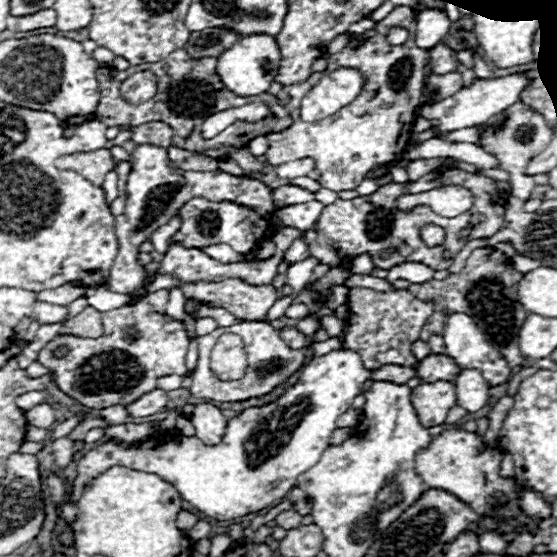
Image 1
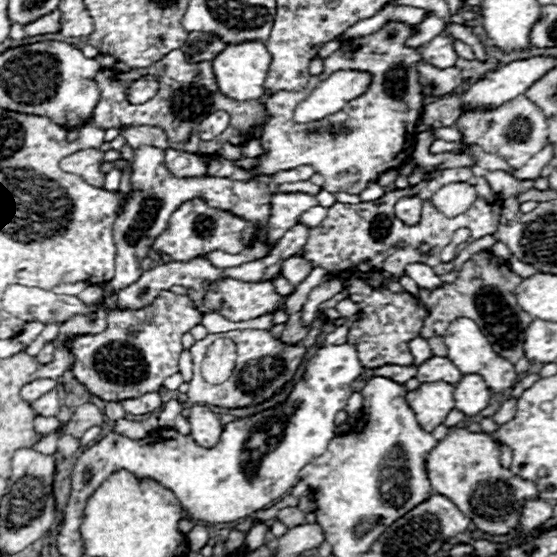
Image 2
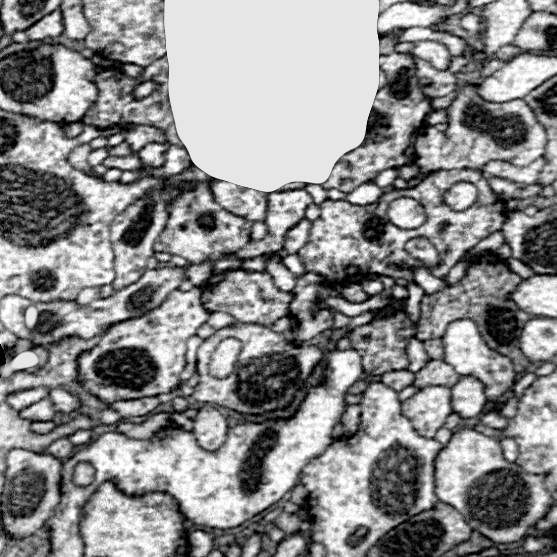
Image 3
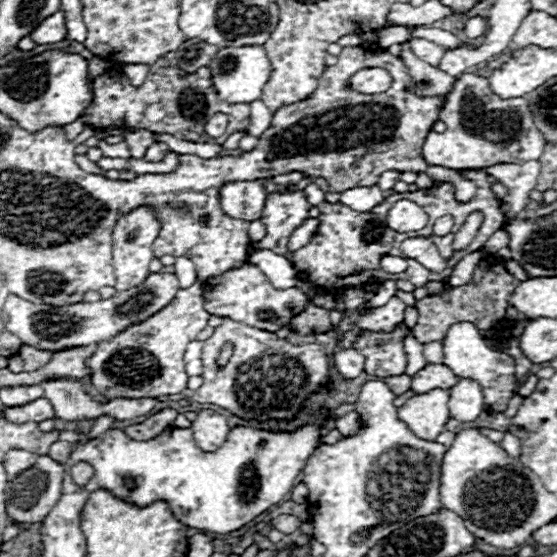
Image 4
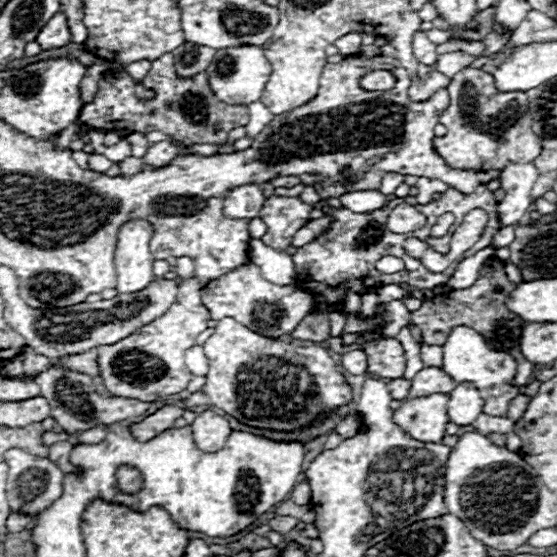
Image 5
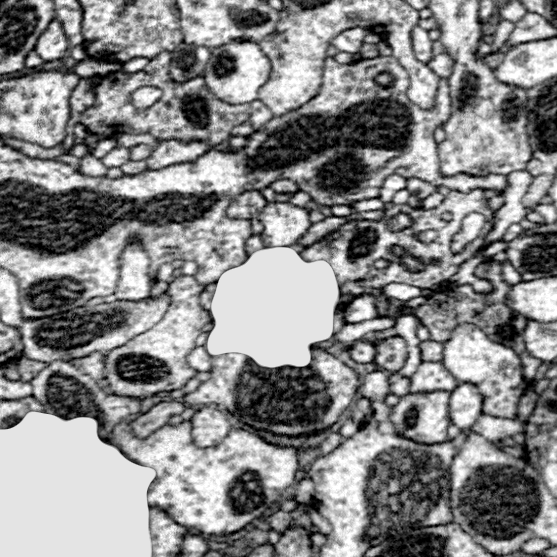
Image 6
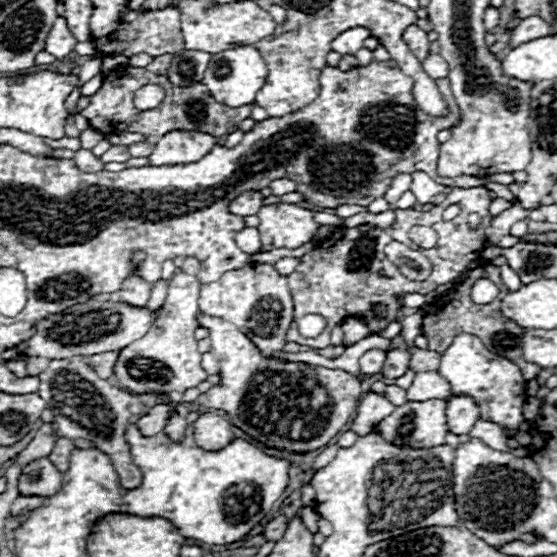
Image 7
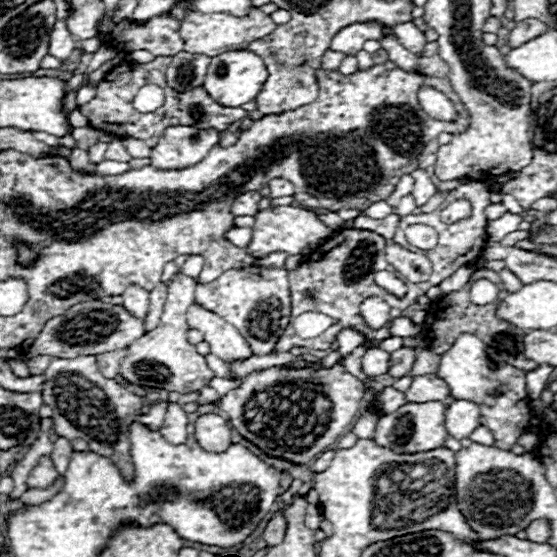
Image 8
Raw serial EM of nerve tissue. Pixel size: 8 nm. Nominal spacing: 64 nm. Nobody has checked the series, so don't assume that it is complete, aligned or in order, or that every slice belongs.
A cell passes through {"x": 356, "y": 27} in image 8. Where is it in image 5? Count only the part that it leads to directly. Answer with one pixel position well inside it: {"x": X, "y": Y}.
{"x": 351, "y": 43}

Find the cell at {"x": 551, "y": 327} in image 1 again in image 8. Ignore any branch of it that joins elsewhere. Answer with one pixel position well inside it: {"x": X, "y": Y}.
{"x": 546, "y": 348}

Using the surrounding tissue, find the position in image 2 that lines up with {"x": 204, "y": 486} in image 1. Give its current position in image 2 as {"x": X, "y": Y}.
{"x": 201, "y": 485}

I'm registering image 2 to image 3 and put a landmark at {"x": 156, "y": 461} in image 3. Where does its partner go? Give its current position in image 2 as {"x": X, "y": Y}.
{"x": 155, "y": 461}

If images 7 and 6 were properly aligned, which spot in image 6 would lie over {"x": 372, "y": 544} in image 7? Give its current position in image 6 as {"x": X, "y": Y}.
{"x": 373, "y": 545}

